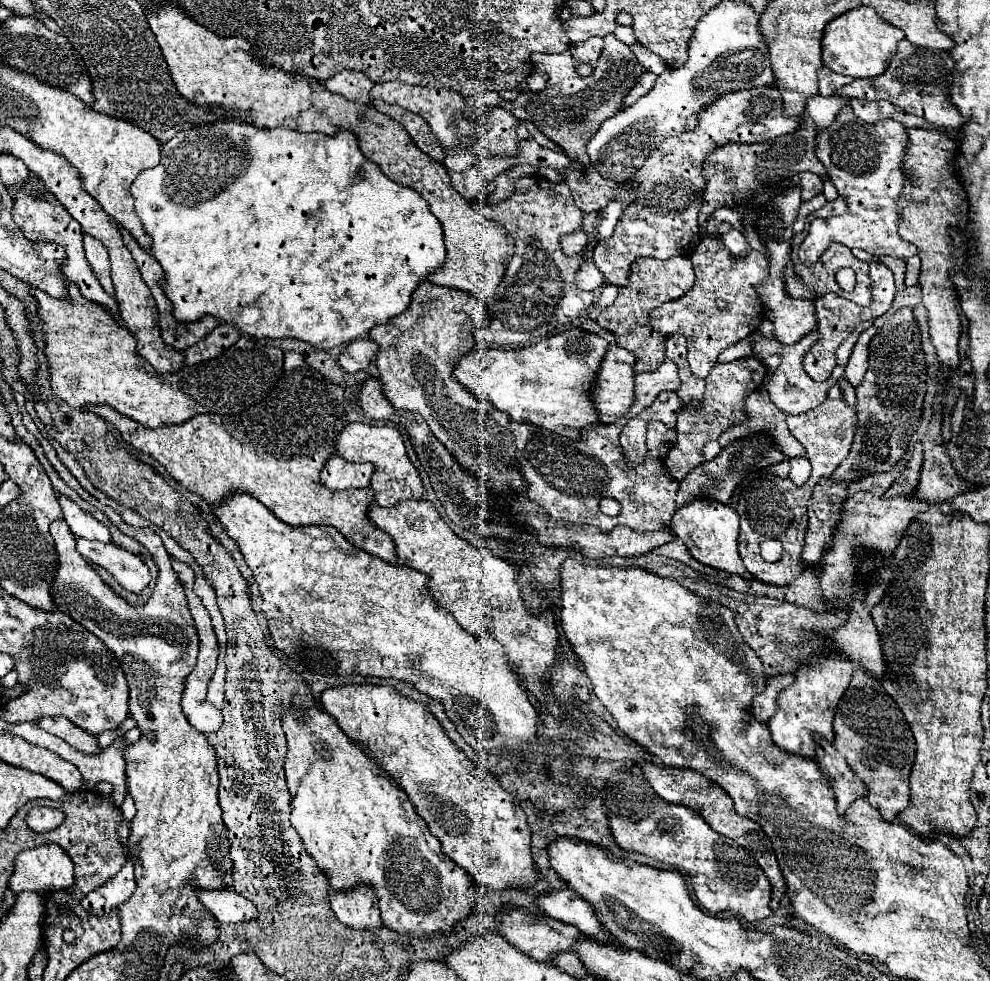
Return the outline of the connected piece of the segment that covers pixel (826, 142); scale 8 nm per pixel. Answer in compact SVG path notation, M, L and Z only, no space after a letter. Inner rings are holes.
M849 104L839 110L831 126L817 132L817 158L825 166L839 196L845 198L847 212L843 216L811 222L809 234L799 248L799 258L803 264L817 262L817 258L831 242L845 244L847 248L861 248L877 258L893 256L899 260L907 260L917 254L917 248L897 234L899 216L895 204L905 184L905 176L901 170L905 144L905 126L895 120L877 124L861 122L853 116Z

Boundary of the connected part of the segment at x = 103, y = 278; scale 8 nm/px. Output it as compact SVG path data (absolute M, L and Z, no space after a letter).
M83 234L83 248L85 248L87 260L89 260L95 276L99 278L103 290L113 296L115 288L111 282L111 268L109 268L107 250L101 246L101 242L97 242L97 238L89 238L89 234Z

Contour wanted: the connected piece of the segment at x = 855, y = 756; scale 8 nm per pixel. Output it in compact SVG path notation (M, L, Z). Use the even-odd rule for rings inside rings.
M855 672L847 692L843 694L843 698L839 700L839 704L835 708L833 730L835 730L833 748L845 756L849 768L865 782L865 786L869 790L867 802L875 810L879 810L883 820L887 820L887 822L893 820L901 810L905 810L909 806L909 772L911 772L913 758L915 758L913 734L909 730L909 724L903 718L903 712L897 708L895 700L883 690L883 686L879 684L877 678L873 678L865 672Z

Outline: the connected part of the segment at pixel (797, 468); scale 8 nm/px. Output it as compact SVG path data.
M793 458L789 460L791 464L791 472L789 472L789 480L795 484L795 486L803 486L807 480L809 480L809 474L811 474L811 464L807 458Z

